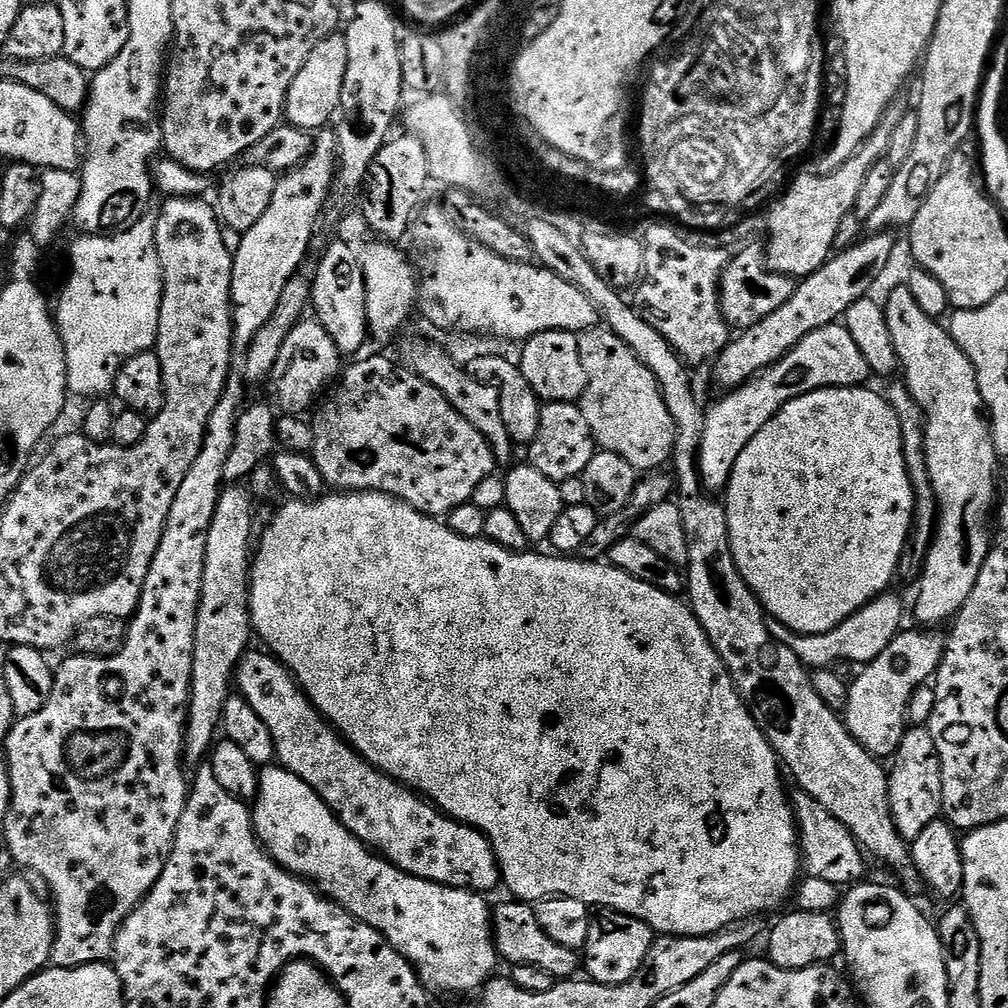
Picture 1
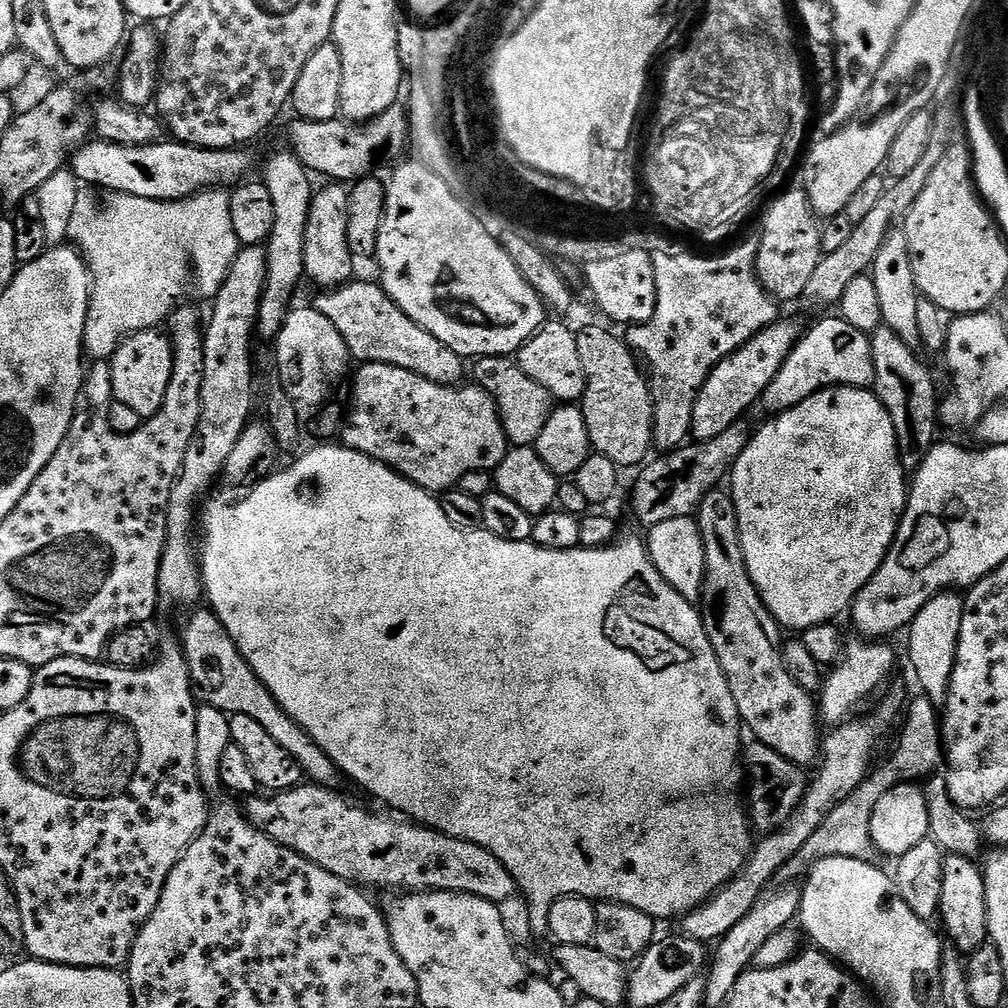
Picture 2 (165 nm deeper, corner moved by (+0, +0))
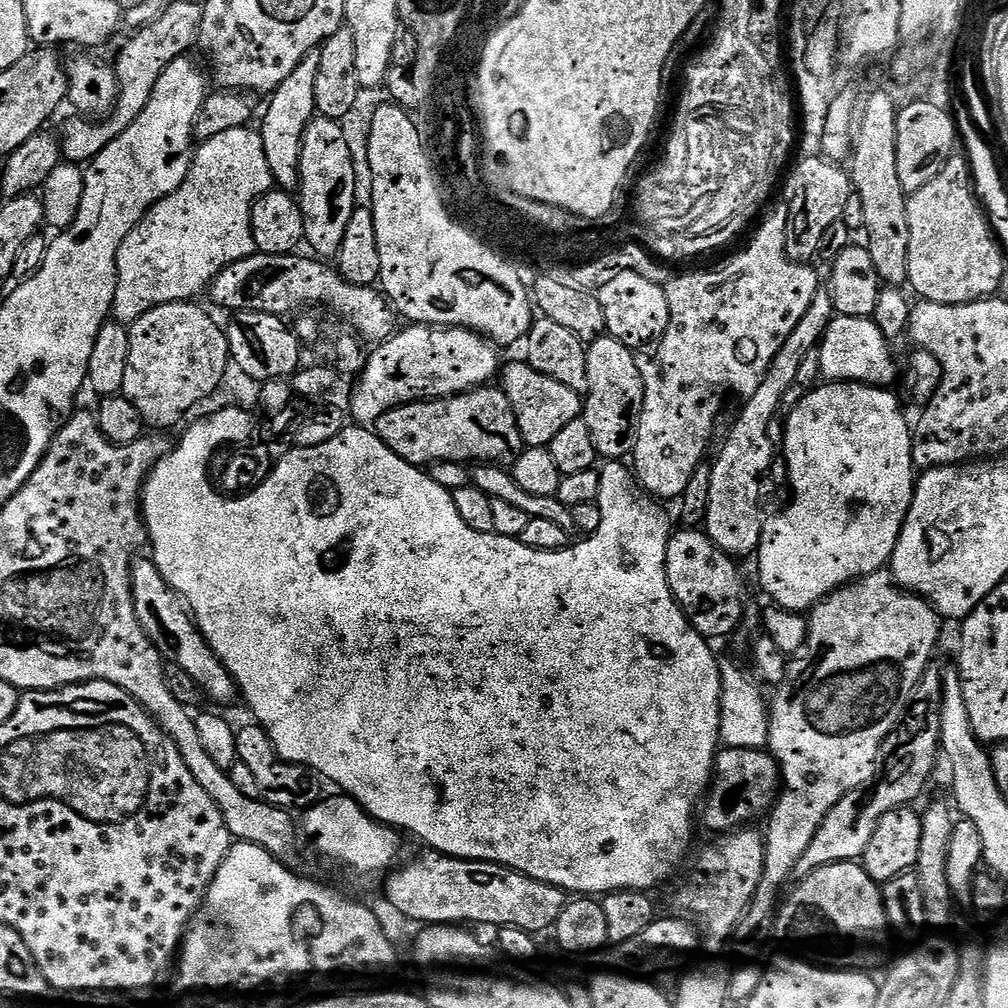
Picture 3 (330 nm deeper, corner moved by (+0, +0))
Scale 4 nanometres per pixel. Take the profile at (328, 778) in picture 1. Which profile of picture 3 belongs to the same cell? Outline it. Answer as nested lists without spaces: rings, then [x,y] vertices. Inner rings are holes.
[[[137,558],[132,562],[132,593],[134,594],[134,610],[138,614],[138,622],[144,633],[152,639],[152,645],[161,656],[171,659],[190,678],[194,678],[201,693],[208,696],[216,704],[228,704],[237,699],[238,689],[234,678],[228,673],[228,668],[218,659],[215,650],[204,640],[195,619],[183,603],[177,602],[175,590],[166,582],[166,578],[158,570],[158,566],[151,558]],[[173,600],[173,601],[172,601]],[[180,603],[180,604],[175,604]]]

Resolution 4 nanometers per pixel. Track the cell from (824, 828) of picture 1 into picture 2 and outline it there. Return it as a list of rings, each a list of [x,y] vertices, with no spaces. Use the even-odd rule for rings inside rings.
[[[754,740],[744,750],[744,766],[750,790],[746,792],[746,812],[750,824],[757,833],[776,832],[792,817],[796,807],[802,802],[810,783],[805,776],[805,769],[790,762],[778,751],[772,750],[764,743]]]

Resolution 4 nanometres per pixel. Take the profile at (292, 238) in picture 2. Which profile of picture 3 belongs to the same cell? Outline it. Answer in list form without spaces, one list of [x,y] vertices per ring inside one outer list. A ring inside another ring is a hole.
[[[319,51],[306,54],[294,74],[286,77],[286,82],[270,93],[272,100],[264,112],[264,121],[258,124],[262,138],[262,150],[266,150],[266,163],[270,165],[273,185],[280,190],[296,190],[300,187],[300,159],[302,158],[302,138],[306,126],[317,115],[314,102],[314,86],[318,83]]]

